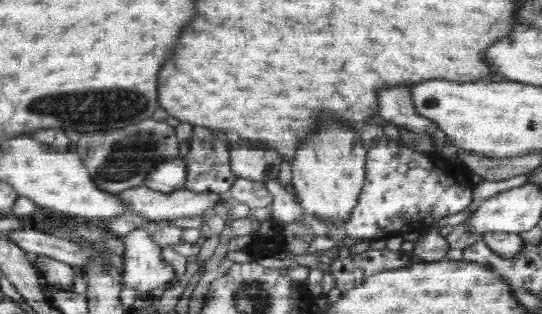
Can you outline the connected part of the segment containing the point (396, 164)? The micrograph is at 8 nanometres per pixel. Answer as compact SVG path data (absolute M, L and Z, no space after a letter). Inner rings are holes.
M389 131L375 140L368 150L365 183L358 197L358 204L354 206L353 213L350 214L350 220L343 226L346 228L347 236L362 241L372 239L387 241L388 238L402 236L414 230L424 231L441 218L465 211L472 203L475 186L477 182L470 180L470 173L459 156L445 159L439 153L417 153L408 147L403 147L398 136Z

